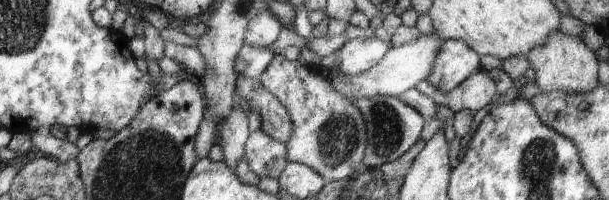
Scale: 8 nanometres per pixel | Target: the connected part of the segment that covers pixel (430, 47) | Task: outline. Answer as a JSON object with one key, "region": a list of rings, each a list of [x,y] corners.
{"region":[[[437,32],[421,35],[415,42],[398,47],[393,46],[381,61],[366,72],[351,76],[329,73],[327,78],[334,84],[333,88],[352,103],[363,97],[371,98],[379,95],[398,98],[400,94],[413,89],[415,85],[424,81],[431,74],[437,53],[444,42],[445,40]]]}

